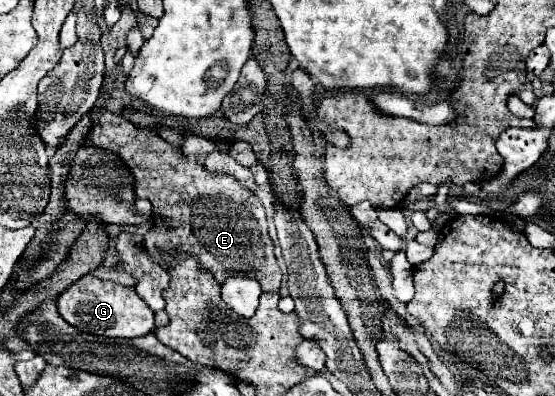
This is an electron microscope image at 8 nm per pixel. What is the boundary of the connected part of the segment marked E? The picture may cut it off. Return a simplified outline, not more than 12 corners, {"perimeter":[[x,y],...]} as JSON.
{"perimeter":[[109,110],[85,140],[117,154],[157,220],[219,284],[279,290],[265,208],[157,132]]}

